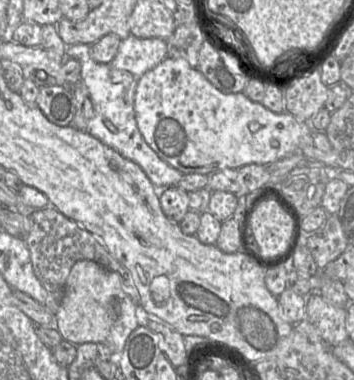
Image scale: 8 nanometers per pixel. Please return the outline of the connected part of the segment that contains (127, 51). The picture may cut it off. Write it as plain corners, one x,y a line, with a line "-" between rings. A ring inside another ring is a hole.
129,36
121,39
118,52
109,63
99,63
91,57
91,45
67,45
66,53
81,65
80,82
86,87
93,104
94,116
88,121
86,132
125,158
138,164
156,188
176,186
183,173
163,161
141,135
134,111
134,98
139,79
169,55
167,43
160,38

